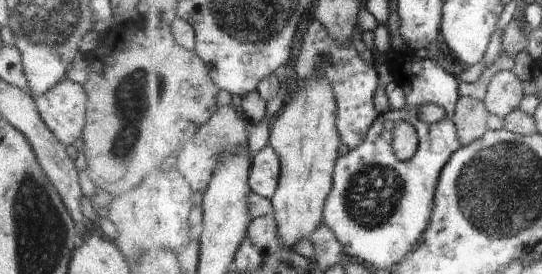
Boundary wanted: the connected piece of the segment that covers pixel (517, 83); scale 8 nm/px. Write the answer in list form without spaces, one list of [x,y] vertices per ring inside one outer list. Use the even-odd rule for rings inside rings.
[[[500,71],[494,75],[484,100],[491,114],[508,118],[524,101],[524,83],[512,71]]]

